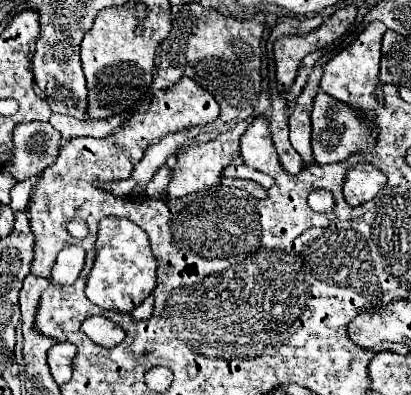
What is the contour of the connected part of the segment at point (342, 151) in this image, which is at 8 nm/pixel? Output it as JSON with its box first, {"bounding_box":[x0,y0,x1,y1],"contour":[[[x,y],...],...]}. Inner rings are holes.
{"bounding_box":[312,91,380,163],"contour":[[[320,91],[314,97],[314,109],[312,109],[312,151],[316,163],[340,163],[356,153],[370,151],[376,145],[376,137],[380,133],[380,127],[376,125],[374,117],[368,117],[364,113],[358,113],[354,107],[348,107],[348,103],[340,103],[338,99],[332,99],[332,95]],[[320,131],[324,131],[324,139],[320,143]]]}

